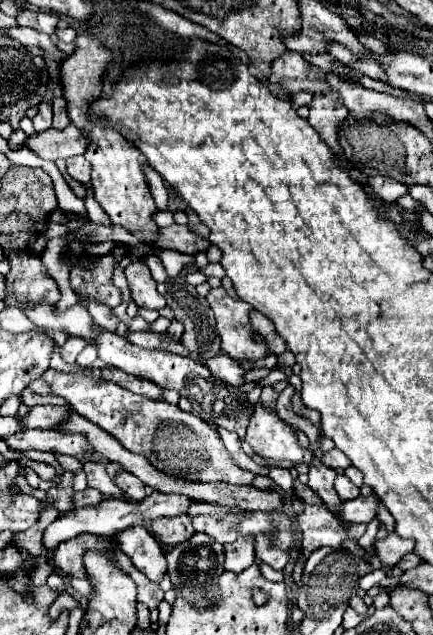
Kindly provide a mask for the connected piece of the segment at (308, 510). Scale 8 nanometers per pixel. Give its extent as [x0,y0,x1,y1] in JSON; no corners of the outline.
[295,504,351,548]

